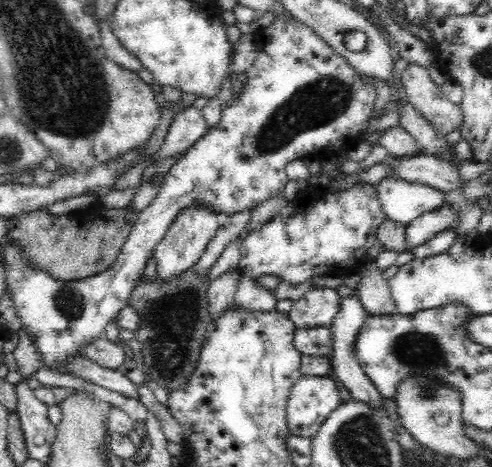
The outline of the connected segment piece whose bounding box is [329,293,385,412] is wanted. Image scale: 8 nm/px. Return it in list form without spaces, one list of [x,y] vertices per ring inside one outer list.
[[[356,293],[348,294],[348,296],[342,298],[338,315],[332,320],[332,324],[329,326],[330,331],[332,331],[332,340],[334,341],[331,352],[331,371],[332,374],[336,376],[336,380],[340,380],[344,388],[348,388],[351,400],[358,404],[365,404],[370,410],[376,412],[376,410],[385,410],[384,400],[382,400],[382,396],[380,396],[374,383],[362,370],[354,352],[356,336],[360,327],[364,324],[365,318],[366,315],[363,306],[356,296]]]

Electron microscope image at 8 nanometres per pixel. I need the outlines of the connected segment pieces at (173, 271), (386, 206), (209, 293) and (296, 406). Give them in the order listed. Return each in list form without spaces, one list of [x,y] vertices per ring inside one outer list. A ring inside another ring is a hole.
[[[200,206],[200,208],[182,210],[168,228],[168,232],[164,234],[164,238],[154,248],[153,258],[156,263],[157,280],[170,282],[190,271],[198,262],[201,254],[204,254],[204,250],[215,235],[217,228],[216,214],[208,212],[205,208]]]
[[[393,178],[378,182],[382,210],[392,222],[406,226],[425,212],[446,204],[445,192],[420,184]]]
[[[240,270],[224,273],[218,280],[210,283],[206,289],[207,315],[211,324],[216,323],[220,316],[224,316],[230,306],[233,306],[237,288],[242,277]]]
[[[300,377],[290,389],[285,410],[289,434],[312,438],[341,403],[330,377]]]

